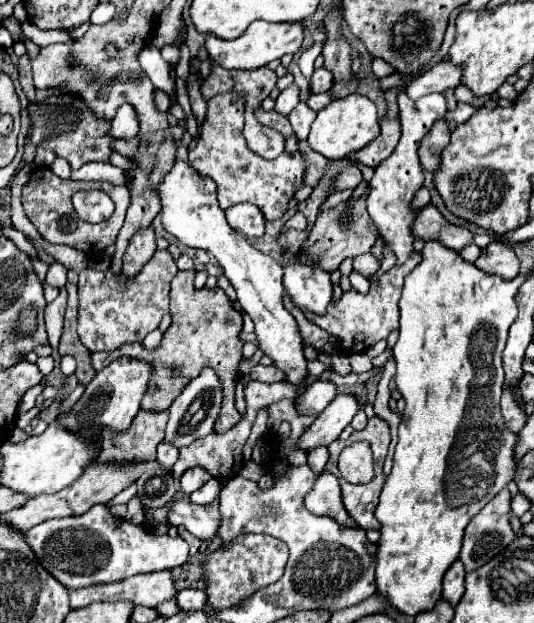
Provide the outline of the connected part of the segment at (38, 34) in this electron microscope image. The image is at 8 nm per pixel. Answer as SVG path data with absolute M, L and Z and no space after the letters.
M28 20L21 23L21 28L23 35L39 47L45 47L54 43L69 43L75 40L71 38L66 31L44 31Z

